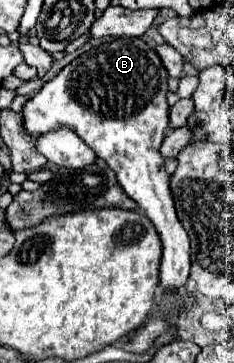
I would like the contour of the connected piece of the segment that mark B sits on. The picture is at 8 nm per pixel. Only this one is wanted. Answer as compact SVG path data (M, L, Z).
M124 38L100 44L98 48L92 48L78 58L74 58L54 80L46 82L34 96L28 98L28 102L22 108L22 126L24 132L30 136L42 136L50 130L58 128L70 128L74 130L94 152L98 158L102 158L116 174L120 186L124 192L140 206L140 210L150 218L154 224L160 242L162 242L162 264L160 264L160 284L162 288L182 288L188 280L190 272L190 240L186 230L182 228L180 220L176 218L174 200L168 188L170 176L164 170L164 158L158 152L164 130L168 128L168 104L166 104L166 68L162 68L162 62L158 60L158 54L140 38Z

